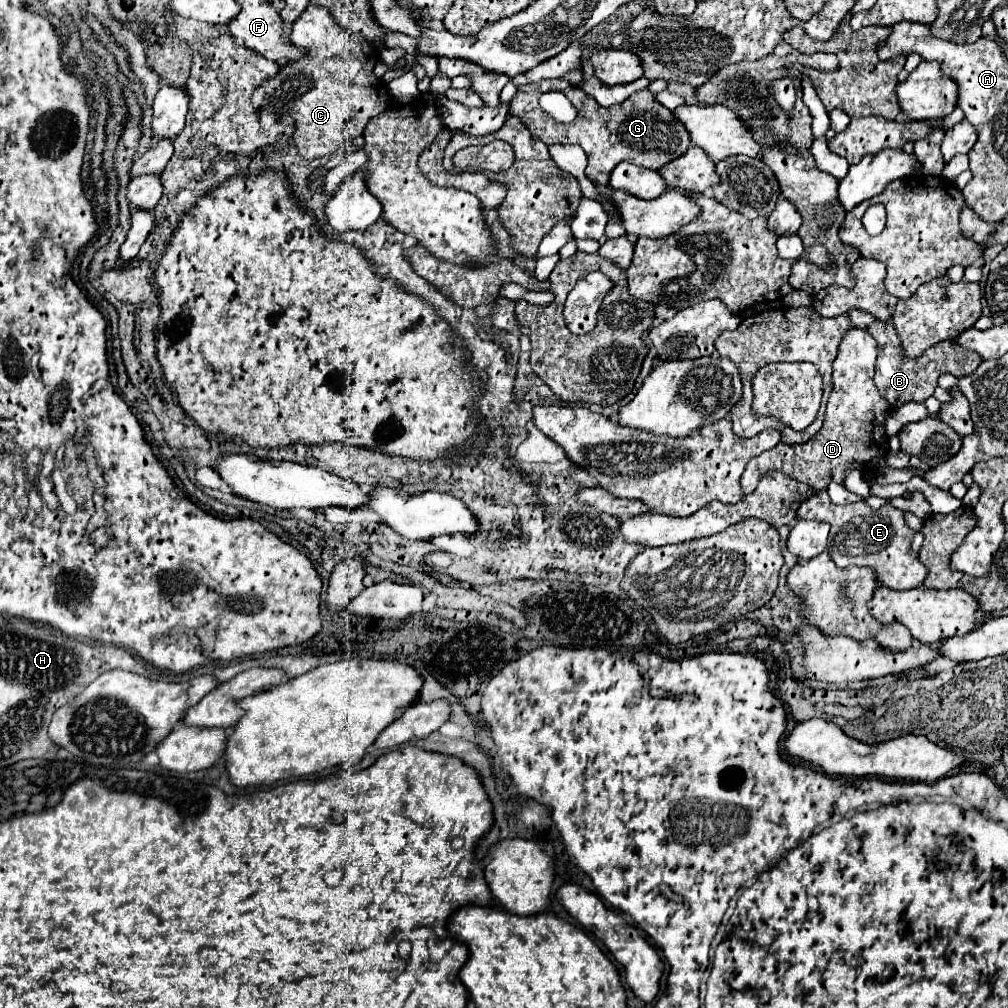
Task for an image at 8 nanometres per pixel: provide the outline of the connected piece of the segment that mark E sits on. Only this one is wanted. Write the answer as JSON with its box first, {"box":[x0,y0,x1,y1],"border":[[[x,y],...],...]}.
{"box":[796,492,926,590],"border":[[[816,492],[804,500],[796,512],[800,520],[818,520],[830,524],[830,542],[828,554],[838,568],[848,566],[866,566],[876,572],[876,578],[882,586],[894,590],[908,590],[922,584],[926,578],[926,568],[916,554],[910,552],[910,542],[914,532],[906,526],[902,510],[886,502],[882,508],[872,510],[866,502],[836,506],[830,502],[826,492]]]}

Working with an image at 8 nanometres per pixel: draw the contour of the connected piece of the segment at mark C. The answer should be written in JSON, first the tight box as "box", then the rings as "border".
{"box":[258,6,392,160],"border":[[[308,6],[302,12],[302,18],[294,22],[290,42],[304,50],[304,54],[298,62],[286,62],[276,76],[262,82],[260,88],[264,90],[264,100],[258,112],[270,110],[278,122],[294,122],[296,132],[292,140],[304,160],[324,158],[346,146],[350,138],[362,136],[366,122],[392,102],[388,88],[384,86],[382,106],[382,82],[372,74],[378,50],[374,50],[360,34],[352,36],[344,26],[338,26],[338,22],[334,22],[326,10],[318,10],[318,6]]]}

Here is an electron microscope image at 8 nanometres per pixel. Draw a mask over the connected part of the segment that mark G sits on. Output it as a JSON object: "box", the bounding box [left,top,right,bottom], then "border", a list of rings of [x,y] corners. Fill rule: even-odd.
{"box":[510,80,690,184],"border":[[[542,80],[534,82],[528,86],[518,86],[516,96],[510,102],[510,114],[518,116],[526,128],[530,130],[534,140],[542,140],[546,146],[552,144],[578,144],[584,148],[588,156],[588,166],[586,166],[586,176],[598,184],[608,184],[610,172],[614,170],[616,164],[620,162],[630,162],[636,166],[644,166],[650,170],[660,170],[666,162],[682,156],[688,146],[690,138],[686,134],[686,128],[680,126],[680,122],[674,122],[670,118],[668,108],[658,104],[648,90],[638,90],[630,98],[626,98],[620,104],[614,104],[610,108],[600,106],[594,98],[586,96],[580,88],[574,88],[566,82],[558,80]],[[560,86],[560,88],[556,88]],[[550,90],[560,90],[572,106],[578,110],[578,116],[570,124],[556,122],[552,116],[548,116],[540,104],[538,98],[544,92]]]}

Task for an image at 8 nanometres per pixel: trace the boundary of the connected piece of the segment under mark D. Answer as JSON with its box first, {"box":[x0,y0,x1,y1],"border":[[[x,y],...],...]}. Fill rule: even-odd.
{"box":[742,328,890,494],"border":[[[850,328],[838,348],[838,358],[834,360],[834,390],[828,398],[828,406],[826,406],[826,414],[824,414],[824,424],[822,430],[818,430],[808,442],[800,444],[800,446],[786,446],[786,444],[776,444],[772,450],[762,452],[758,458],[752,458],[746,466],[746,472],[742,476],[742,488],[744,494],[754,492],[756,484],[760,482],[760,478],[766,472],[782,472],[788,478],[794,478],[798,482],[808,484],[814,490],[826,490],[828,482],[842,482],[844,480],[844,472],[846,468],[858,468],[864,470],[864,466],[868,464],[870,458],[874,456],[882,456],[888,452],[888,442],[884,436],[884,420],[888,416],[890,404],[886,402],[886,398],[882,398],[872,382],[874,376],[874,364],[876,364],[876,340],[868,334],[868,330],[860,330],[860,328]]]}

